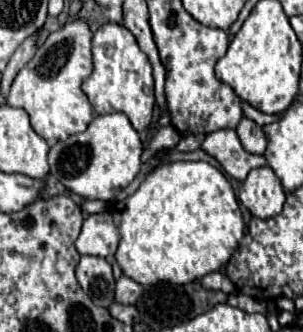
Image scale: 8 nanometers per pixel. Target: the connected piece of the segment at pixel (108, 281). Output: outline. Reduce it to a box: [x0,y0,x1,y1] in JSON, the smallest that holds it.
[77,256,115,308]

